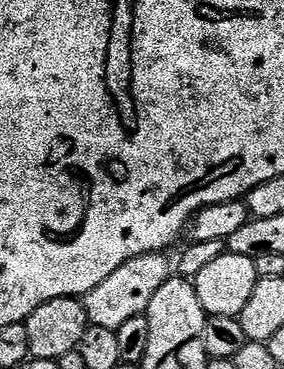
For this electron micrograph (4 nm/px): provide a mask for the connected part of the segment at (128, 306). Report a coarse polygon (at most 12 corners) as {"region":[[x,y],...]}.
{"region":[[181,250],[128,260],[85,294],[90,324],[117,331],[179,275]]}

